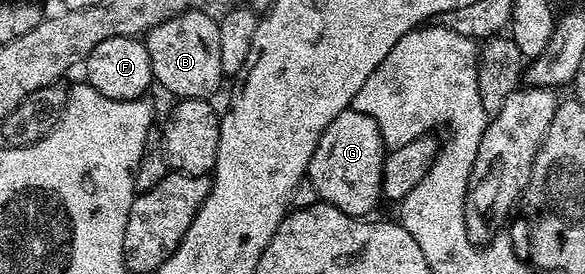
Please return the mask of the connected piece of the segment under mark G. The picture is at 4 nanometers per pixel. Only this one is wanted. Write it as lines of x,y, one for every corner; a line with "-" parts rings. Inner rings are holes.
355,108
346,109
321,135
317,143
317,151
313,151
313,159
307,168
306,180
313,183
319,193
319,201
337,207
350,217
366,218
383,197
383,161
385,146
383,136
365,115

